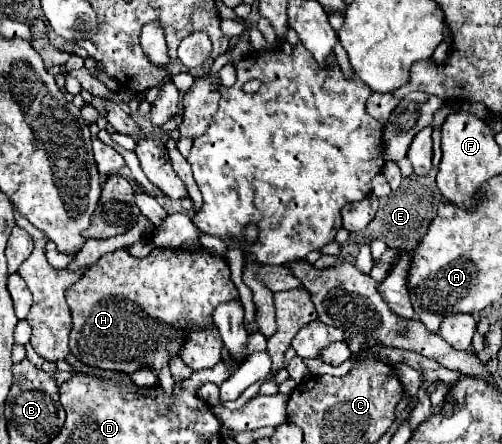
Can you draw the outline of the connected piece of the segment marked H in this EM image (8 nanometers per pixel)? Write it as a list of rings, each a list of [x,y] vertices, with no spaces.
[[[120,248],[102,256],[96,264],[86,268],[84,276],[66,292],[68,308],[72,312],[70,332],[70,354],[102,370],[134,372],[142,366],[160,370],[180,352],[186,324],[214,326],[212,312],[218,304],[238,298],[238,290],[230,280],[228,262],[220,256],[208,254],[206,250],[184,250],[184,248],[154,248],[146,258],[132,258],[128,250]]]

